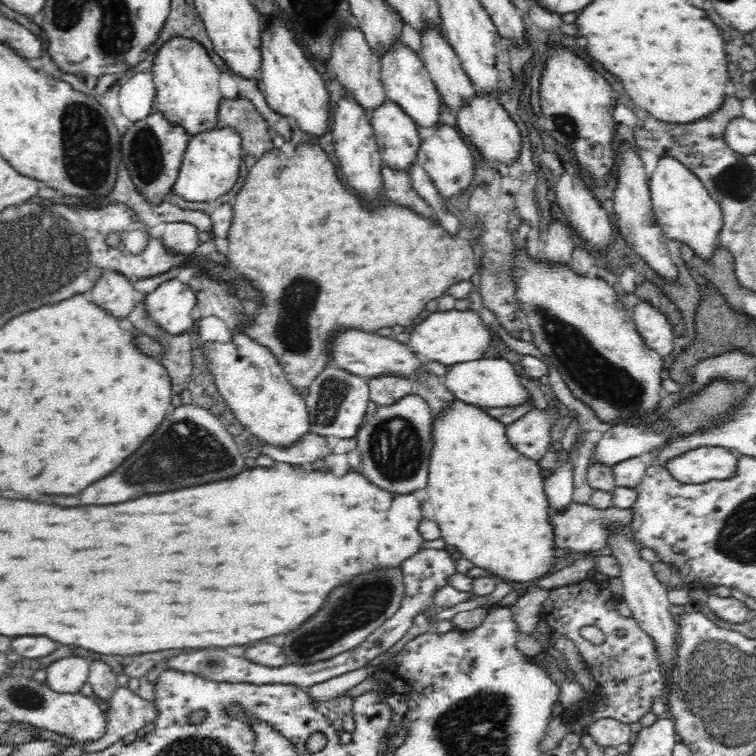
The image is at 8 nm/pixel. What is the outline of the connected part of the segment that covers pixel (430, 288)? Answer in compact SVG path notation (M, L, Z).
M302 140L298 146L294 147L292 156L286 156L286 152L282 152L280 148L272 147L263 152L258 162L252 166L248 177L244 181L244 186L238 195L234 204L234 220L232 220L232 228L225 241L225 249L228 257L230 257L230 266L234 267L236 273L242 273L246 277L250 277L264 293L266 293L266 306L264 310L256 310L256 318L248 331L254 339L264 340L280 359L280 363L284 365L284 371L287 372L287 381L292 383L298 389L305 391L306 387L312 382L313 378L318 376L321 368L330 364L327 354L325 354L325 340L327 336L338 327L352 327L364 329L364 331L375 332L379 328L392 327L399 324L402 326L410 325L424 310L425 304L429 300L438 298L442 293L452 286L452 284L461 280L469 280L474 276L476 268L479 265L479 258L476 258L476 250L483 246L483 237L486 232L486 223L482 217L478 215L470 215L464 212L466 220L459 224L457 231L448 231L442 221L436 216L424 215L422 212L416 211L414 207L406 204L398 204L392 200L380 200L376 204L364 204L362 196L358 196L356 192L348 190L340 176L338 176L338 168L336 164L330 160L328 152L322 148L322 144L314 142L314 140Z

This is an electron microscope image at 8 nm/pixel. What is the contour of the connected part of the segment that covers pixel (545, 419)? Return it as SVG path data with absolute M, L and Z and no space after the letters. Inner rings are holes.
M551 404L544 410L534 409L508 425L510 441L527 457L540 461L550 450L550 438L564 418L562 408Z

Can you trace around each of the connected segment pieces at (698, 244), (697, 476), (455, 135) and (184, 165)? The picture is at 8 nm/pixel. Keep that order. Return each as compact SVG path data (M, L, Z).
M666 153L659 156L658 166L650 176L649 189L655 218L667 236L672 240L686 242L702 257L712 255L723 216L720 203L706 188L699 174L693 172L682 159Z
M699 446L668 457L662 465L677 482L682 484L704 484L716 477L732 475L735 458L736 456L732 456L724 447Z
M438 122L431 126L432 134L421 138L419 151L417 152L417 162L430 174L430 177L436 181L436 186L440 192L446 195L446 198L454 200L471 184L475 175L474 160L472 159L472 148L464 140L461 130L458 130L454 124L448 122Z
M218 126L200 130L191 137L184 153L174 192L184 199L213 203L220 196L234 190L240 180L240 166L244 163L243 137L235 126Z

